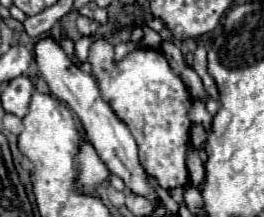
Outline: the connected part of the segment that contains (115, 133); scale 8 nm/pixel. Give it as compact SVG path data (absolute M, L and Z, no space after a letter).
M44 37L34 45L34 59L40 71L40 77L50 87L50 93L56 95L60 101L64 101L82 121L86 137L94 145L98 157L106 163L106 167L124 179L124 183L138 195L144 195L148 199L156 199L156 191L152 189L148 175L144 173L140 161L138 161L138 147L136 141L128 129L128 125L114 113L114 109L102 99L100 89L96 85L96 79L84 71L80 71L78 65L70 61L70 57L64 53L58 41L52 37Z

